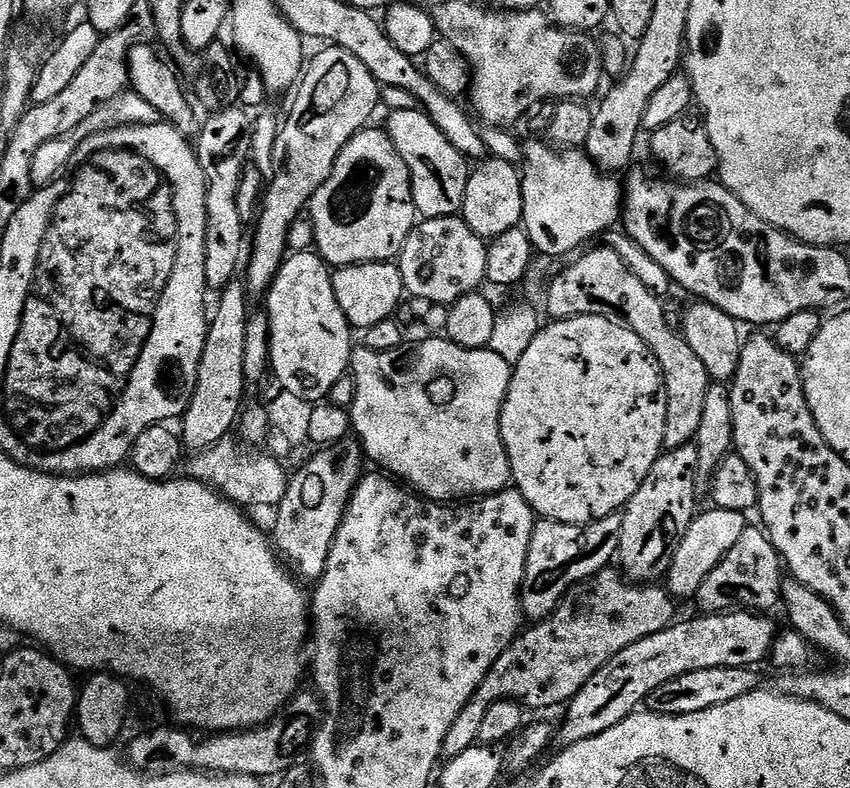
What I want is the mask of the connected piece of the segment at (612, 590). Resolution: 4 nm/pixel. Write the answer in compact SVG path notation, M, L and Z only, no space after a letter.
M612 566L576 585L564 595L547 620L533 623L529 632L521 631L498 662L494 662L462 714L458 714L454 726L450 726L444 756L451 758L462 754L462 750L470 750L478 741L478 730L486 710L503 700L523 701L528 684L532 684L534 707L567 705L614 654L626 650L626 646L634 646L634 642L642 642L642 638L650 634L658 634L673 623L677 619L676 607L677 601L667 587L633 584Z

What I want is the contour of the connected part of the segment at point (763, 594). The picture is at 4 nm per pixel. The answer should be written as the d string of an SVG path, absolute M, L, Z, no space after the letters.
M745 527L742 538L734 545L734 550L710 570L710 578L702 582L702 590L694 597L700 603L699 611L704 614L723 614L733 610L747 610L757 614L771 613L771 608L781 603L782 585L786 579L780 555L770 542L763 527Z

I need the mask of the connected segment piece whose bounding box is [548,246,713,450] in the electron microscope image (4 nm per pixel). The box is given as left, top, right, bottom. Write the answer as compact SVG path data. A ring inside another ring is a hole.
M607 246L591 248L580 254L585 256L577 255L565 272L560 272L553 278L552 285L548 288L549 317L552 320L568 320L572 316L606 316L619 320L634 330L634 334L646 342L664 375L665 449L681 448L693 443L698 434L698 426L702 426L706 390L713 384L706 365L698 359L694 350L690 350L683 334L672 329L672 324L664 313L665 301L652 294L635 277L619 254Z

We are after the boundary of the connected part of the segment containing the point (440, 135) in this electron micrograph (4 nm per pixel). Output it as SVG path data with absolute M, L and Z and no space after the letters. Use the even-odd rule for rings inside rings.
M420 108L398 110L388 117L390 118L386 131L410 170L412 197L417 213L430 220L457 215L463 209L466 198L470 175L469 161L462 154L458 154L454 146L450 146L444 131Z

